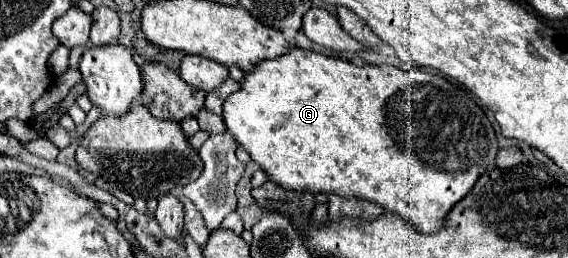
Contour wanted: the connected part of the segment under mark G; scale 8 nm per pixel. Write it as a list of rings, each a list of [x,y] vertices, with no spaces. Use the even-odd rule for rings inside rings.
[[[293,47],[291,53],[285,53],[277,59],[267,59],[261,61],[251,73],[245,75],[245,81],[241,83],[241,89],[233,95],[223,105],[223,119],[227,125],[227,131],[235,137],[235,141],[251,155],[251,159],[267,173],[269,179],[277,181],[285,189],[293,191],[309,191],[309,193],[325,193],[325,195],[339,195],[339,197],[357,197],[365,201],[373,201],[381,205],[385,211],[397,213],[405,219],[409,219],[421,233],[437,233],[453,209],[457,201],[461,201],[477,183],[477,179],[495,165],[495,155],[499,151],[497,147],[497,137],[495,131],[483,113],[481,105],[475,101],[475,97],[469,93],[469,103],[467,103],[467,91],[465,87],[447,77],[441,77],[437,73],[427,73],[421,69],[397,69],[391,65],[363,65],[357,67],[349,61],[327,57],[315,51],[299,49]]]

